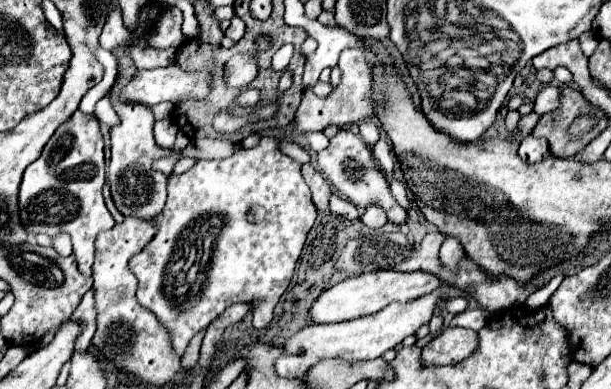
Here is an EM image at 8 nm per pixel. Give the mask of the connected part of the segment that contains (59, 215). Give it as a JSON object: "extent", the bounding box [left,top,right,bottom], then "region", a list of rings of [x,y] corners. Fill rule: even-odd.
{"extent":[18,111,116,275],"region":[[[76,111],[56,129],[42,155],[28,165],[18,193],[22,227],[28,233],[46,233],[50,237],[68,233],[72,237],[78,267],[84,275],[92,275],[94,241],[98,233],[112,229],[116,223],[102,197],[104,165],[104,139],[98,119]]]}

